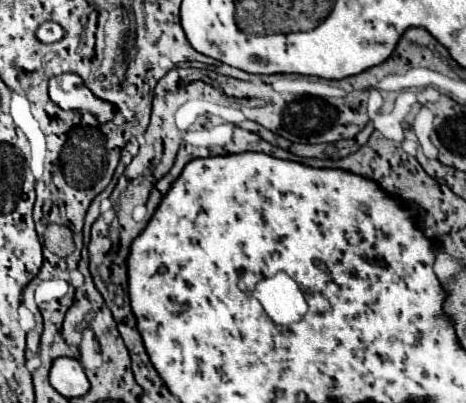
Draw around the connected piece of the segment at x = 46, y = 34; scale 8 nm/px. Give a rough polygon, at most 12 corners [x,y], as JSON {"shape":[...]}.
{"shape":[[42,22],[36,38],[44,44],[62,40],[62,26]]}

